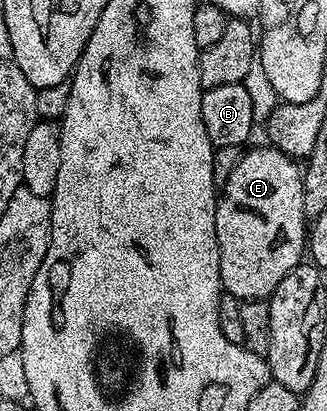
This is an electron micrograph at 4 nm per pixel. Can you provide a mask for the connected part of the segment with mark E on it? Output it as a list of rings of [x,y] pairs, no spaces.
[[[266,147],[253,149],[241,168],[232,172],[227,197],[221,200],[219,243],[225,261],[225,284],[230,295],[232,292],[243,300],[239,302],[259,302],[255,300],[278,293],[300,267],[303,256],[305,260],[309,248],[304,169],[281,149]]]

